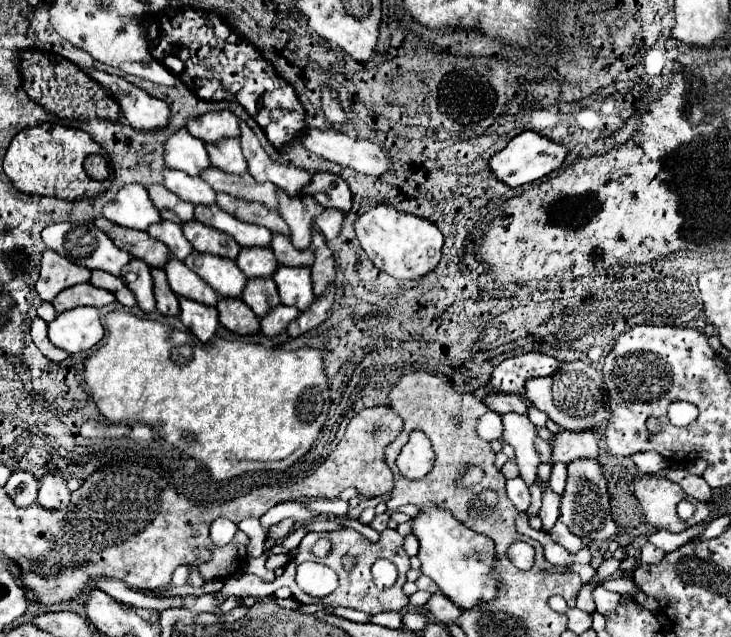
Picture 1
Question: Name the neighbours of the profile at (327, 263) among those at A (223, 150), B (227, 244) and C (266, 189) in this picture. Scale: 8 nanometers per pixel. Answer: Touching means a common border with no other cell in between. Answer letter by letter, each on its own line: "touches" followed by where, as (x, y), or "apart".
A: apart
B: apart
C: apart

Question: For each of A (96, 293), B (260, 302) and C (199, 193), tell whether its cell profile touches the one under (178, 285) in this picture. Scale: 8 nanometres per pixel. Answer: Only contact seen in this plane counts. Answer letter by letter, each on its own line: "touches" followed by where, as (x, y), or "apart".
A: apart
B: apart
C: apart

